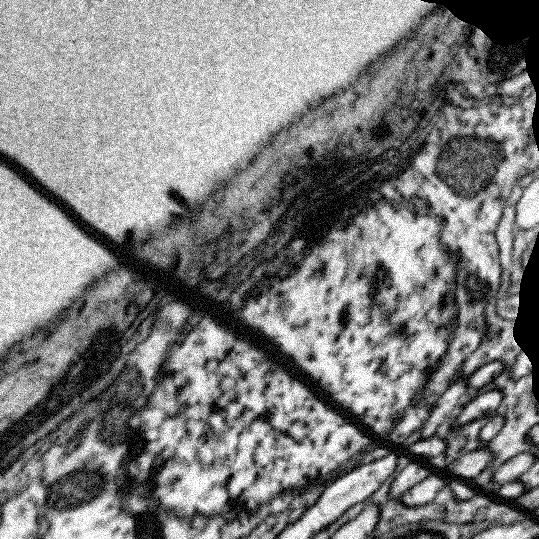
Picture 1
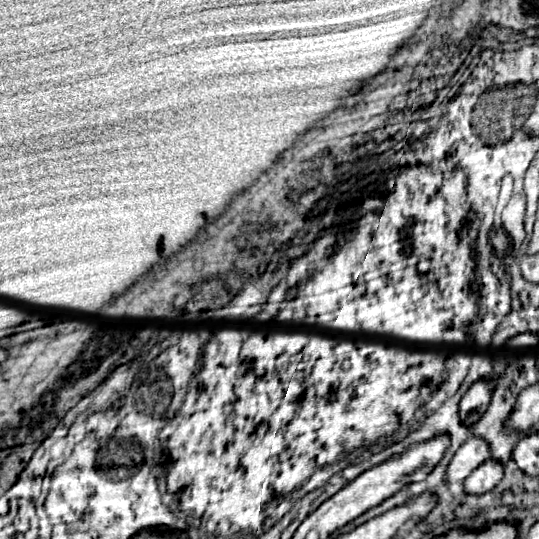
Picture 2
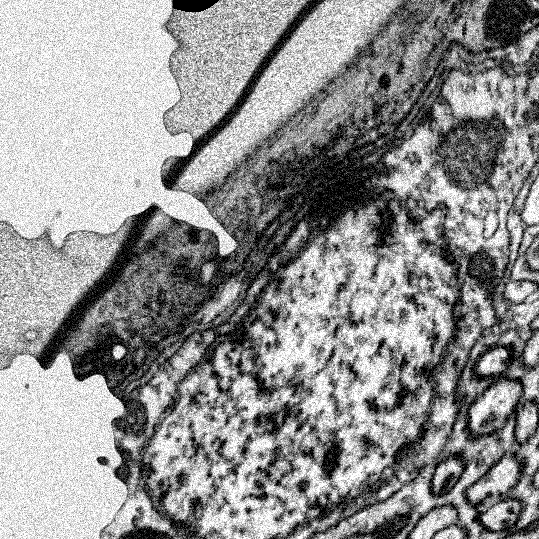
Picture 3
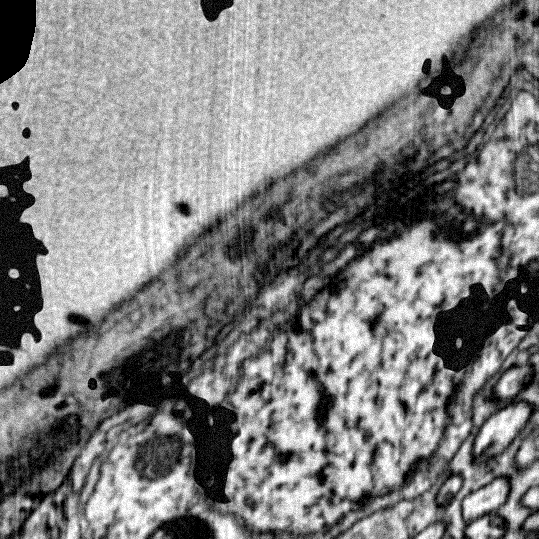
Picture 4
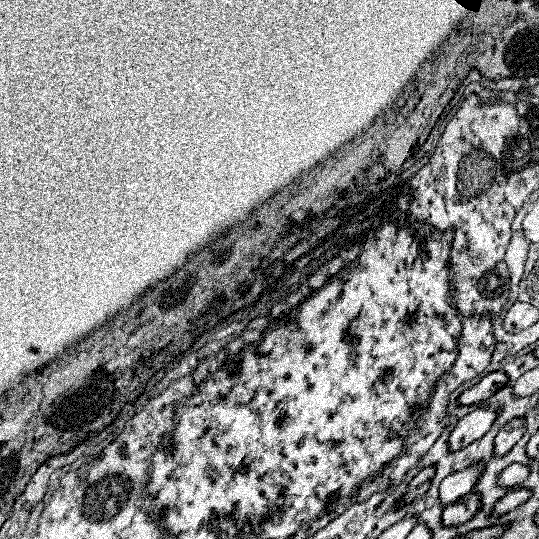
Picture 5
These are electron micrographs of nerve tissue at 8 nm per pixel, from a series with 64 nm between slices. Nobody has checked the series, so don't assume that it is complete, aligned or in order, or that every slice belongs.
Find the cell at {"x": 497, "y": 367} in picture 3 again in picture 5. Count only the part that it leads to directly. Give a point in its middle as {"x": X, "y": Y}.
{"x": 490, "y": 384}

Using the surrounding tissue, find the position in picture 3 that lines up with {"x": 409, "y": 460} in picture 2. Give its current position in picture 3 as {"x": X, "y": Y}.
{"x": 386, "y": 523}

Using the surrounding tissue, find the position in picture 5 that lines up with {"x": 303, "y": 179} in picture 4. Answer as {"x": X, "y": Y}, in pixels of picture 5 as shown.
{"x": 265, "y": 209}

